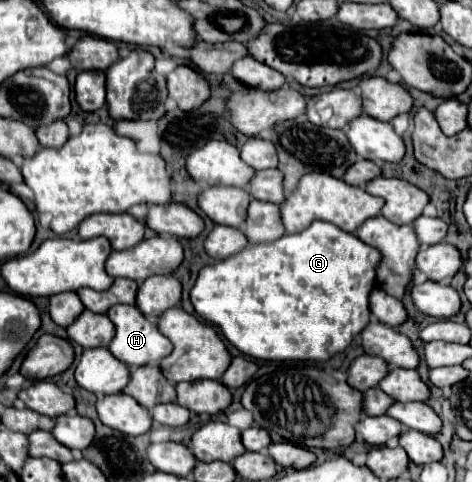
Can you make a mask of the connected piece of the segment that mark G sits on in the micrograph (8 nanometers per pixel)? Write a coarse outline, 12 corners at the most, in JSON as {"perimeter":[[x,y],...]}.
{"perimeter":[[326,221],[206,265],[196,313],[244,355],[328,361],[382,255]]}

